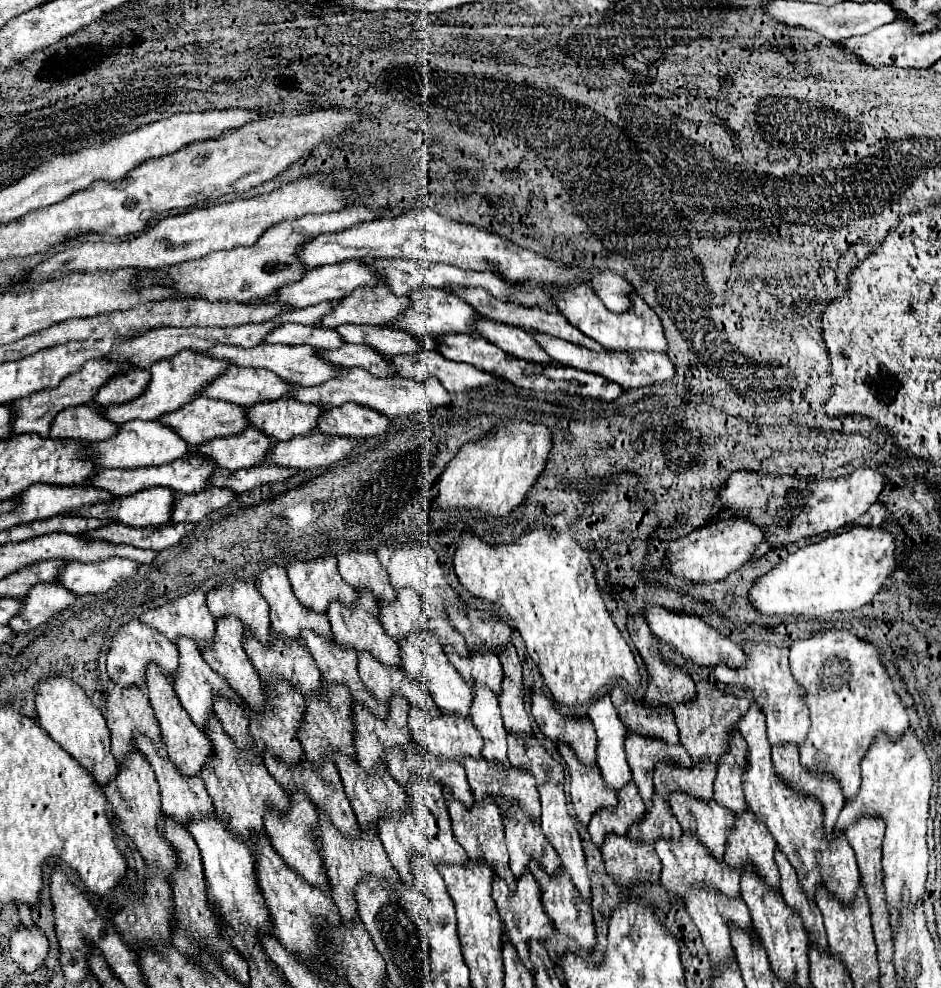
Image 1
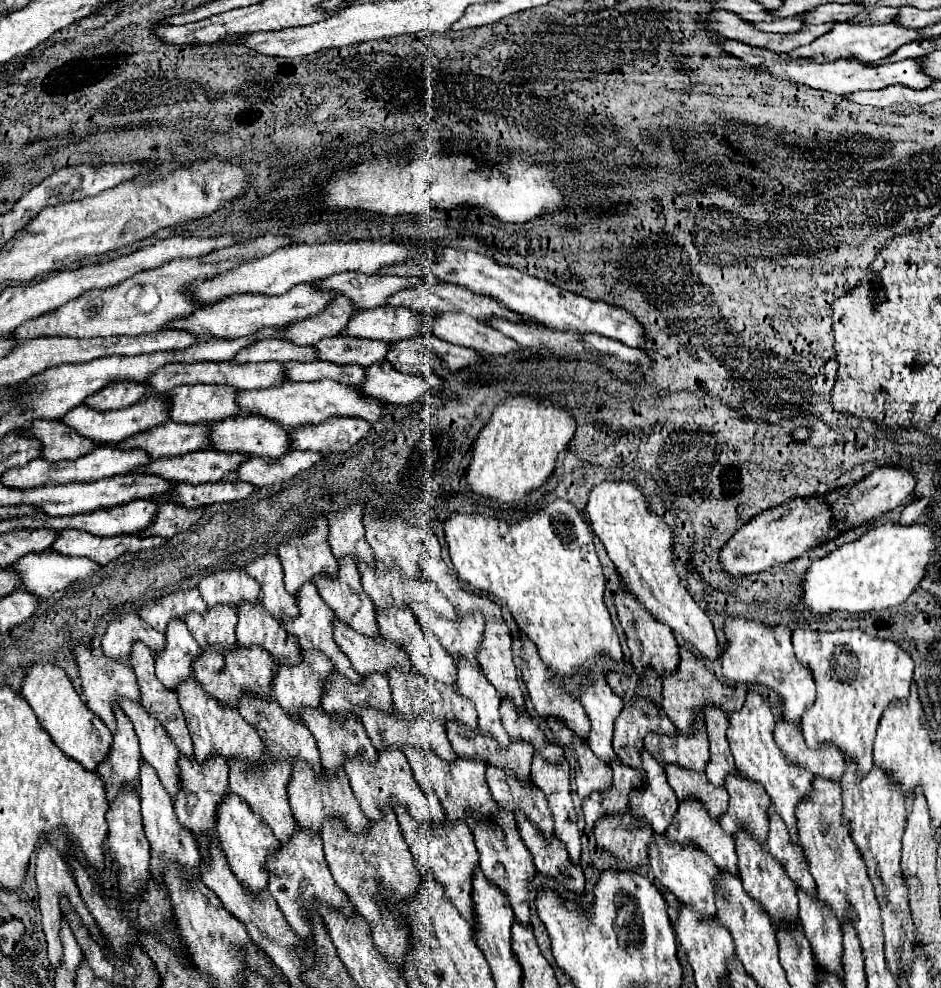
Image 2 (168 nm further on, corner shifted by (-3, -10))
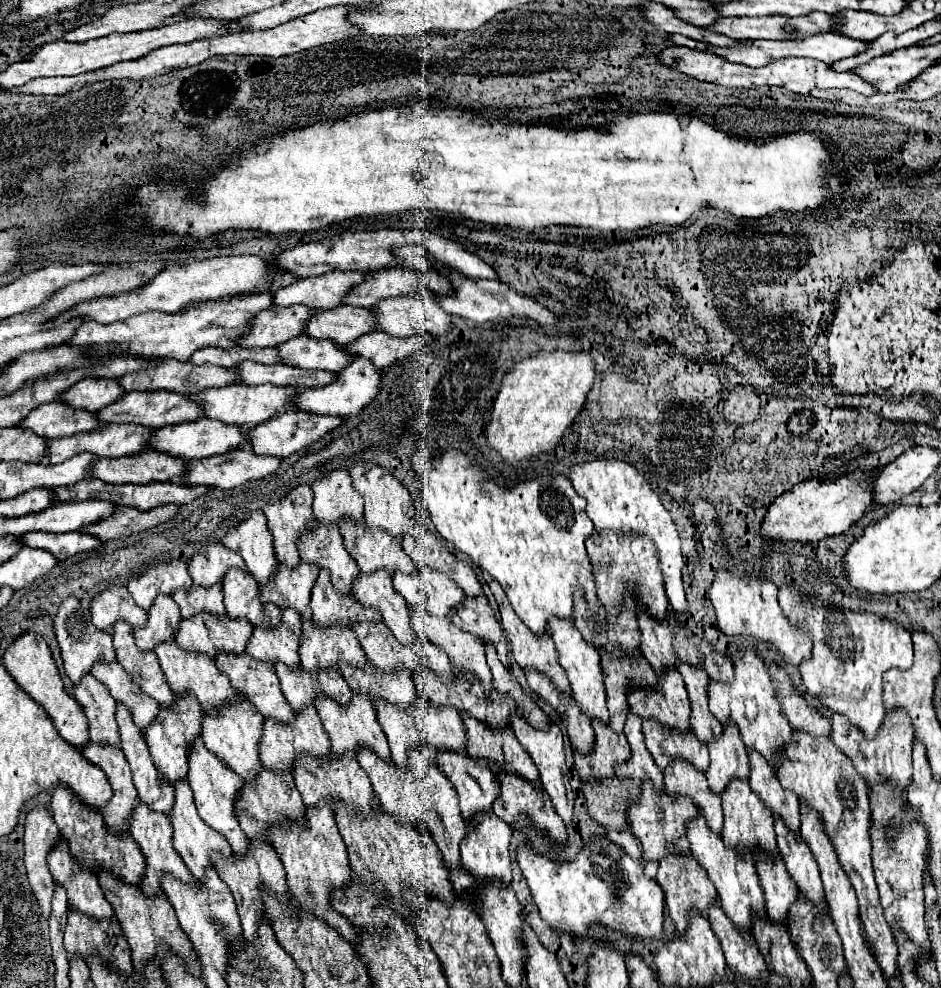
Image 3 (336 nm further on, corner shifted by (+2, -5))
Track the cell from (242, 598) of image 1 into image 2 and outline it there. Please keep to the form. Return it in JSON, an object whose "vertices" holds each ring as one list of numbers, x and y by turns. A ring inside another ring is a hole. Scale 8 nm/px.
{"vertices":[[241,568,213,572,205,576,197,588,207,606,213,606,213,604,239,606,241,602,259,600,259,584]]}

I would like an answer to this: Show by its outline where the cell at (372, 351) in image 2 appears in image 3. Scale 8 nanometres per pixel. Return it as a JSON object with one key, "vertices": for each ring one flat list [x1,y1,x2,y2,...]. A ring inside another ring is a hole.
{"vertices":[[298,335,296,339,278,345,278,351,284,363,302,369,342,371,354,359,354,355,348,355,344,347,336,347,336,343,328,343,328,339,312,339,308,335]]}

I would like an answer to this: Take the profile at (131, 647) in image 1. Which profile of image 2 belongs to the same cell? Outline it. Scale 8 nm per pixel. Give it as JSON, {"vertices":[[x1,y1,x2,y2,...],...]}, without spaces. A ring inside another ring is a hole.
{"vertices":[[131,610,109,622,101,646,105,656,125,660,129,658,129,644,133,644,133,640,141,640,151,648,151,652,159,652,165,644,165,636,141,620,135,610]]}

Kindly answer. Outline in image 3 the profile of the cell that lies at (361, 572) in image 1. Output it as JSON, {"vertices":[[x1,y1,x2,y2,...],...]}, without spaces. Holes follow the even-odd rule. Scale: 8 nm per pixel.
{"vertices":[[332,471,328,477,318,479,314,485,314,515,320,523,340,525,344,519,362,519,362,499,352,487,348,471]]}

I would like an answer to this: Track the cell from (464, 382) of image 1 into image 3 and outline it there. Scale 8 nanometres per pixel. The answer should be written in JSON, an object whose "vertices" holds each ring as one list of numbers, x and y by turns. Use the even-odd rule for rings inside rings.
{"vertices":[[354,359,346,369,340,371,338,379,326,387,304,389,296,397,296,407,310,413,324,413,324,415,360,415,380,393,382,387,382,371,376,371,368,359]]}

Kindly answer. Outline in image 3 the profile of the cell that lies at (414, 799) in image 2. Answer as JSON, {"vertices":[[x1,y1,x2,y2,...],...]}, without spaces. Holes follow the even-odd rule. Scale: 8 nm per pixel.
{"vertices":[[320,695,320,699,316,701,316,709,318,709,318,715,324,723,324,729,326,733,330,735,330,743,332,743,332,751,338,755,338,757,344,757,346,753,358,753,360,749,370,749,374,751,382,761,386,763,392,763,392,757,390,757,390,747,388,747,388,739,378,723,378,717,376,717,376,711,374,711,374,705,370,703,370,699,366,695,356,695,352,699,352,703,348,707,342,707,340,703,328,699,326,695]]}

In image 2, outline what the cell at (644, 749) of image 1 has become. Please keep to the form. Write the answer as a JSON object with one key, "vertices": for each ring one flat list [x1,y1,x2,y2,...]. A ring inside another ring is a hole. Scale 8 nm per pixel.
{"vertices":[[637,698,637,700,625,702,621,714,619,714,617,720,615,720,613,750,615,750,615,754,617,754,625,764,629,764,629,766,633,766,633,768,639,768,641,772,643,772,643,768,641,768,641,748,643,748,643,738,645,738,645,734,649,734,649,732,659,732,659,734,669,734,669,736,671,736,671,734,675,732,675,726,673,726,673,722,669,720,669,716,663,712,663,708,655,706,653,702,649,702,649,700,645,700,645,698]]}

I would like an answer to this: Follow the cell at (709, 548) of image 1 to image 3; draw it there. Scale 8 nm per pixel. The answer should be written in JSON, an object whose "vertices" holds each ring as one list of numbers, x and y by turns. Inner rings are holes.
{"vertices":[[846,473,842,477,826,481,808,479,798,483,784,495,776,497,768,505,764,521,760,525,760,537,768,543,814,543,832,535,840,535,856,523,872,503,872,475,870,473]]}

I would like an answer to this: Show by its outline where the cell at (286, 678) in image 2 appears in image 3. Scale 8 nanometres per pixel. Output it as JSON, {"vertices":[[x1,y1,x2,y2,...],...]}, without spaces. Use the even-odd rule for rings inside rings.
{"vertices":[[282,609,282,623,276,629,254,627,246,653,256,661,270,665,284,663,290,669,300,669,300,639,302,617,292,609]]}

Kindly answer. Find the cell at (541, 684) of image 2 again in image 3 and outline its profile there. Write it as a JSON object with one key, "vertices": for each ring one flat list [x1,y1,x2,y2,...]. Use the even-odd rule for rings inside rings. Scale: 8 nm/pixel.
{"vertices":[[484,575,484,579,486,579,486,583,490,585,490,589,492,589,496,601,498,601,498,607,500,607,500,625,502,625,504,631,506,631,506,637,508,637,508,641,510,641,512,655,514,655,516,663,518,663,522,669,534,669,534,671,538,671,540,675,548,677,564,695,572,697,570,681,568,681,564,669,562,669,560,663,558,663,558,655,556,655,556,647,554,647,554,643,552,643,552,637,550,637,550,635,536,637,532,631,528,631,528,627,526,627,526,625,520,621,520,617,512,611,512,605,508,603,508,597,504,595,504,589,502,589,490,575]]}

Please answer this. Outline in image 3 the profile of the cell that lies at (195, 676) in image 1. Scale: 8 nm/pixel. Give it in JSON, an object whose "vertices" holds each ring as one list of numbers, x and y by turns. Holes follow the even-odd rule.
{"vertices":[[158,595,148,609,148,623,134,629,136,647,140,651,154,651,160,643,174,641,180,627,180,611,170,595]]}

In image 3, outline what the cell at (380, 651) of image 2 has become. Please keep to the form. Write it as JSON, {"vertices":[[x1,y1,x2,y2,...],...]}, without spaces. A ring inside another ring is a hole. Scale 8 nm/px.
{"vertices":[[320,571,316,585,312,589,312,601,310,601,314,623,320,627,332,627,336,623,352,627,360,621,380,623,382,615,376,609,362,607,354,597,346,597,334,591,330,585,328,571]]}

